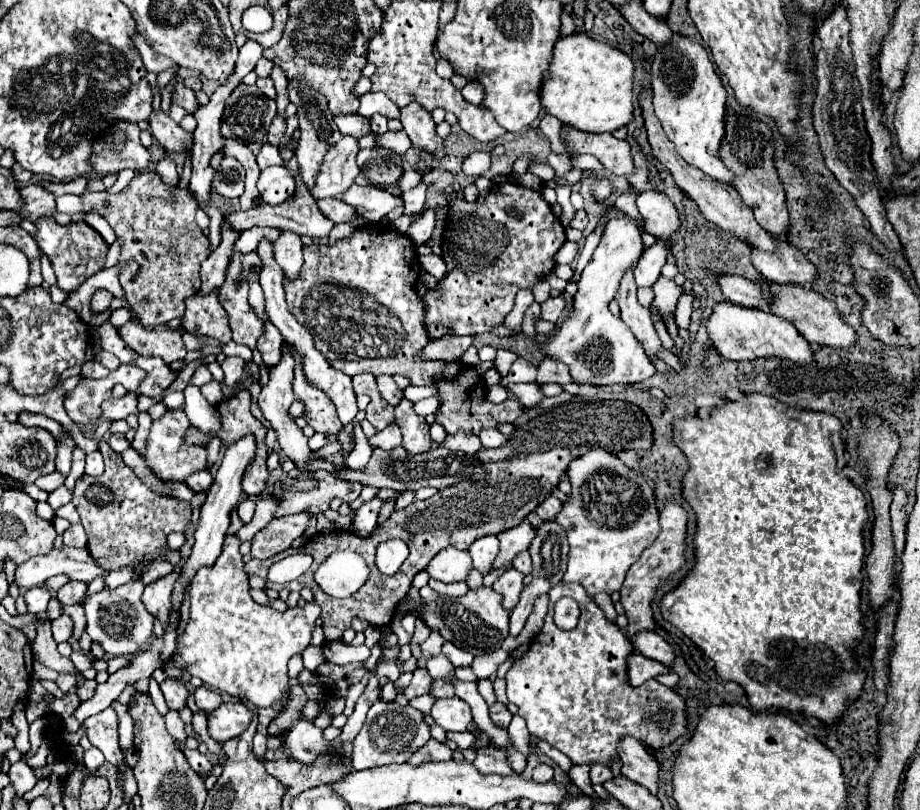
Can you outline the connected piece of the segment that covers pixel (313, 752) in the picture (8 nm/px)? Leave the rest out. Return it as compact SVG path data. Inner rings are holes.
M300 720L284 740L284 746L280 752L266 752L268 760L274 760L278 756L286 756L290 760L300 760L304 764L312 764L320 754L334 752L334 744L324 740L324 734L320 728L316 728L310 720Z

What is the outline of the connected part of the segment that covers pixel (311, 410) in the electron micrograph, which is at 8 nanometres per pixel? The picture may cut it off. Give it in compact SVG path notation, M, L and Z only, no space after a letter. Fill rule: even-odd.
M296 354L296 370L294 370L294 394L306 404L304 418L316 432L326 432L338 436L344 428L338 420L336 408L332 406L332 400L326 394L320 394L320 390L312 390L308 382L304 382L304 374L300 370L300 354Z

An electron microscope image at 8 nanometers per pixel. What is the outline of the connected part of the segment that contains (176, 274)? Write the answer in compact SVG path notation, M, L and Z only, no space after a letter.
M140 172L128 188L124 188L120 194L110 192L84 192L80 196L66 194L56 198L58 212L64 212L68 216L74 214L88 214L90 210L98 212L116 232L118 238L124 240L124 250L120 256L120 262L128 262L120 272L120 284L126 290L128 306L136 312L140 322L144 326L148 324L164 324L172 318L184 316L184 300L200 290L200 264L208 258L210 240L196 224L196 202L188 198L188 190L182 190L178 186L166 186L156 172Z

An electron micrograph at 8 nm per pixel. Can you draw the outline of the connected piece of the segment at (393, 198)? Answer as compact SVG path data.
M352 184L352 188L338 198L348 202L350 206L356 206L356 210L370 222L378 222L380 218L388 216L394 208L404 206L402 196L390 194L374 186L358 186L358 184Z

